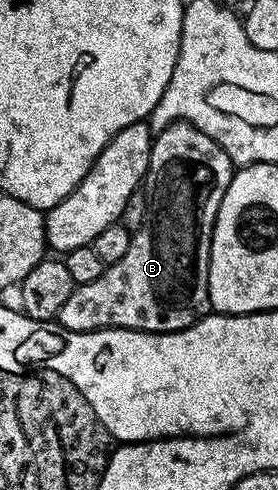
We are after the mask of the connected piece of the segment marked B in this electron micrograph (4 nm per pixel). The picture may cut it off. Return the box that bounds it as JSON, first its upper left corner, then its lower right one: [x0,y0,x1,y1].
[55,120,235,332]

